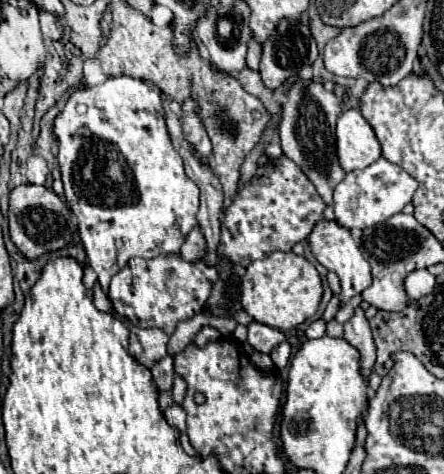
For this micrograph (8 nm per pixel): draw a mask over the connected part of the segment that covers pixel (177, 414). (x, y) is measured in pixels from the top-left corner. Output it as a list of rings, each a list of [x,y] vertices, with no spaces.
[[[168,406],[168,410],[164,412],[164,418],[166,418],[166,422],[172,426],[172,428],[176,428],[178,430],[178,434],[184,434],[184,430],[186,430],[186,420],[184,420],[184,410],[182,410],[182,406]]]

